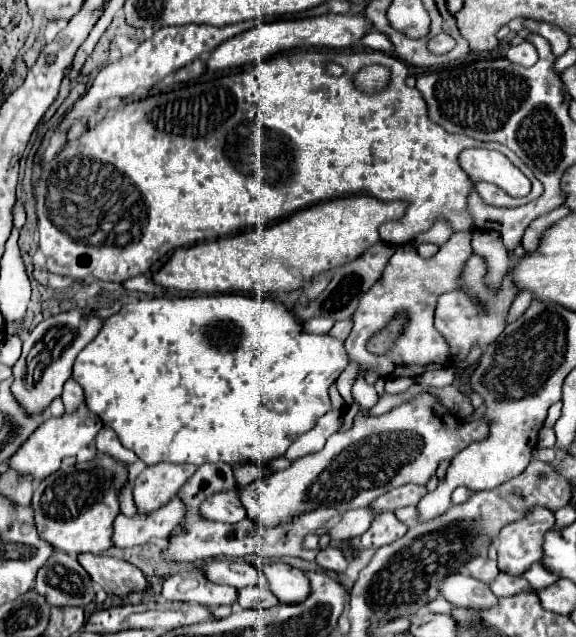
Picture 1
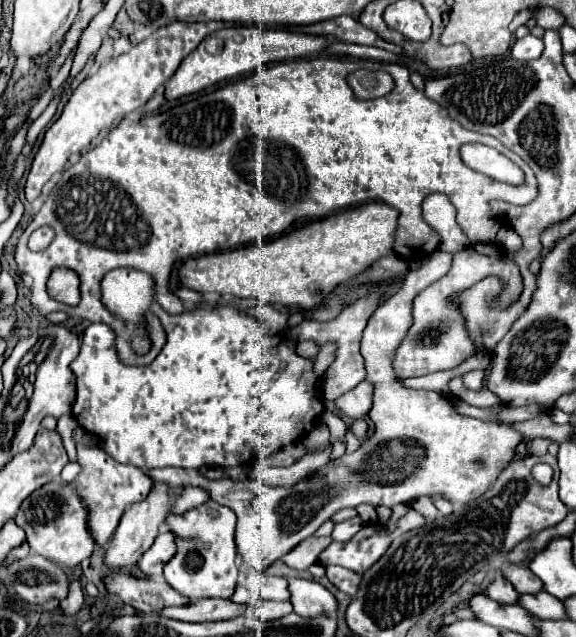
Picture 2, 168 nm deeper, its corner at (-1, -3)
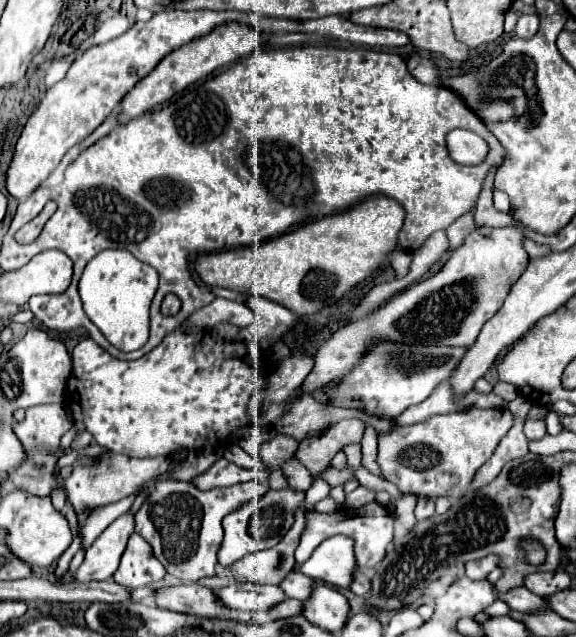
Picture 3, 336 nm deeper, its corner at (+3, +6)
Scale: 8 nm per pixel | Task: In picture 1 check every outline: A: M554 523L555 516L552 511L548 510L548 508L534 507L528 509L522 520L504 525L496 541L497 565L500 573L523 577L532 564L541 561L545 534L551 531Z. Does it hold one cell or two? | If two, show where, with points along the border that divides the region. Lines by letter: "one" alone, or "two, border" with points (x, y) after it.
A: one

